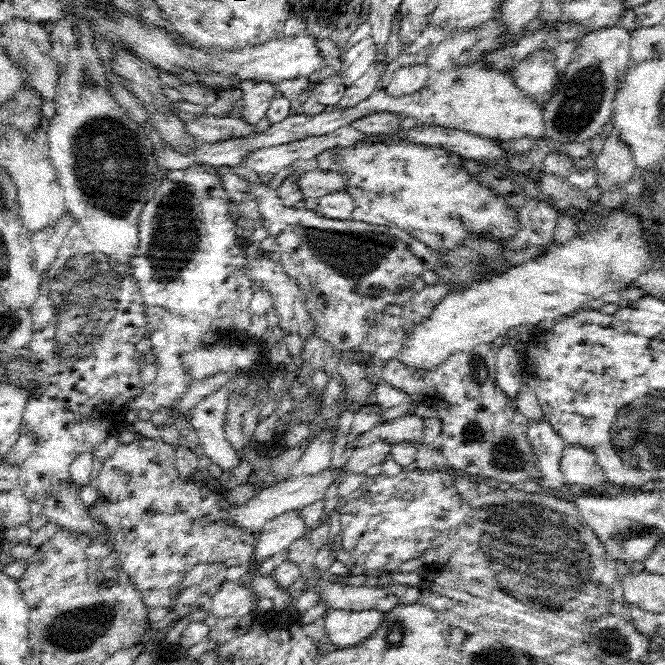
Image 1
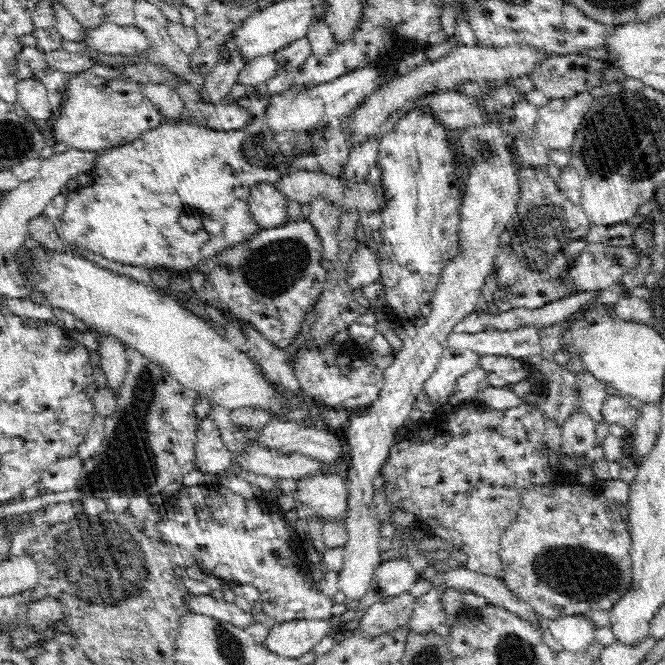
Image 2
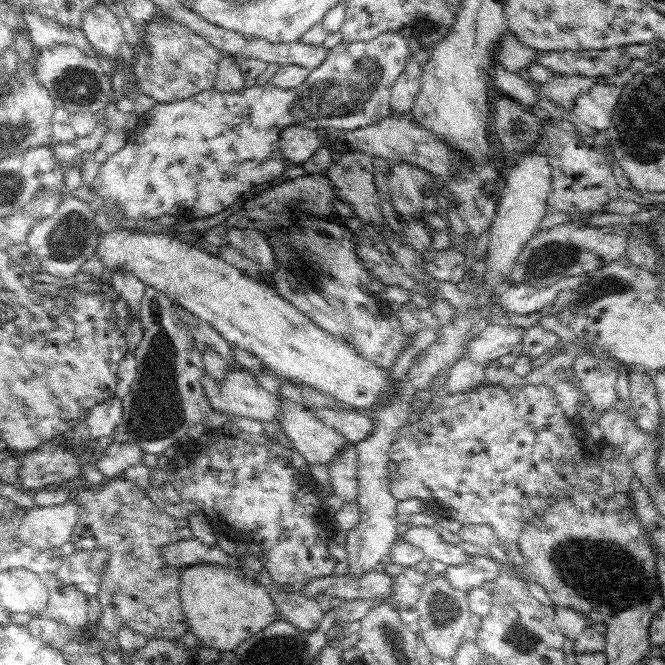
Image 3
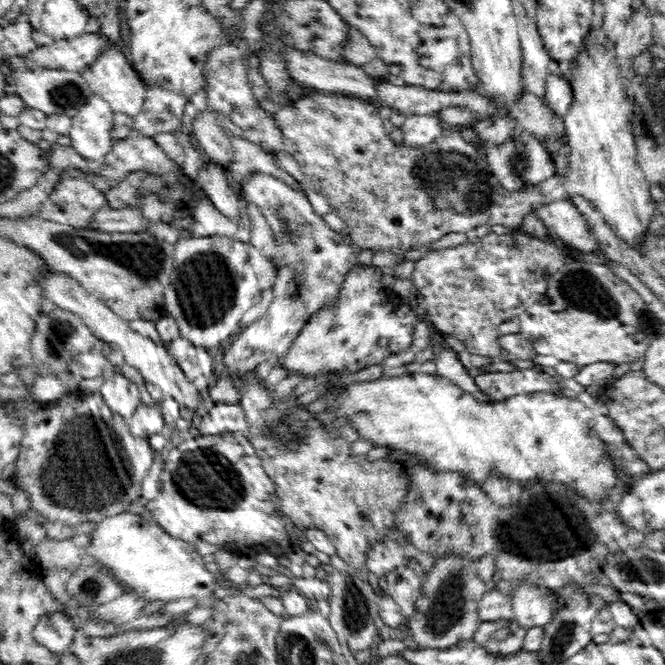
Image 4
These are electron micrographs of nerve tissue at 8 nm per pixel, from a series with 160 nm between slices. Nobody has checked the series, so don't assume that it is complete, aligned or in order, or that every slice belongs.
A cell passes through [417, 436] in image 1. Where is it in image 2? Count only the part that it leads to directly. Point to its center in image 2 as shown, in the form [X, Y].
[314, 440]

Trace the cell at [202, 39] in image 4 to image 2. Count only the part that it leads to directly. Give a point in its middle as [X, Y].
[100, 114]

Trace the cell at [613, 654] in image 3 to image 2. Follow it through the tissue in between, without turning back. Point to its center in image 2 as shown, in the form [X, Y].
[658, 505]

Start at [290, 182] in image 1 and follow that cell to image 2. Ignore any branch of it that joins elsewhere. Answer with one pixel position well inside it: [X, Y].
[326, 216]

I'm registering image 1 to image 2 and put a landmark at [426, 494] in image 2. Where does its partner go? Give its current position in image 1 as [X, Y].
[206, 534]

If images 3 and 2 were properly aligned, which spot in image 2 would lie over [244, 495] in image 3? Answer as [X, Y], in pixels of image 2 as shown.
[227, 541]

